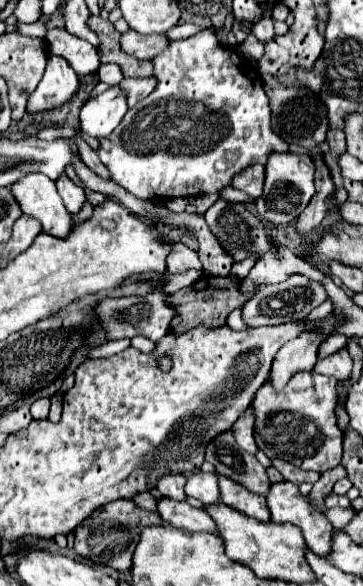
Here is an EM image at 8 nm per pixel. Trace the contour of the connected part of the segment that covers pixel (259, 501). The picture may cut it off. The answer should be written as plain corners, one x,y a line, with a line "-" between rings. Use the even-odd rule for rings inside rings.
218,475
218,485
220,485
220,501
226,503
228,507
234,507
254,519
260,519
260,521
268,521
270,515
268,515
268,507
266,507
266,499
262,495
256,495
248,489
244,489
240,483
224,477
224,475

